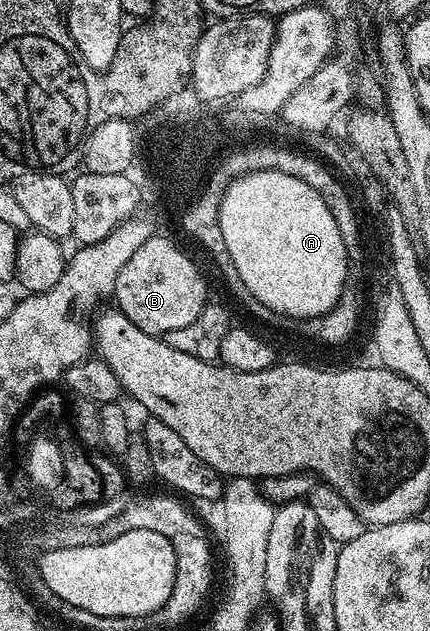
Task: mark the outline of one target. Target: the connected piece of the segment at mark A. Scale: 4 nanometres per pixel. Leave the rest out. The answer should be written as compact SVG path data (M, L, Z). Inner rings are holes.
M252 171L249 175L239 177L222 197L219 209L219 229L222 231L222 239L227 245L227 253L235 265L235 269L238 270L238 275L244 285L247 285L250 293L263 305L267 305L268 309L273 310L275 314L288 316L293 320L319 317L342 302L341 294L345 291L345 278L348 275L350 278L351 266L348 263L347 240L342 237L337 221L338 216L325 204L321 194L311 185L307 185L307 181L303 181L299 177L287 177L287 173L279 173L278 171Z

